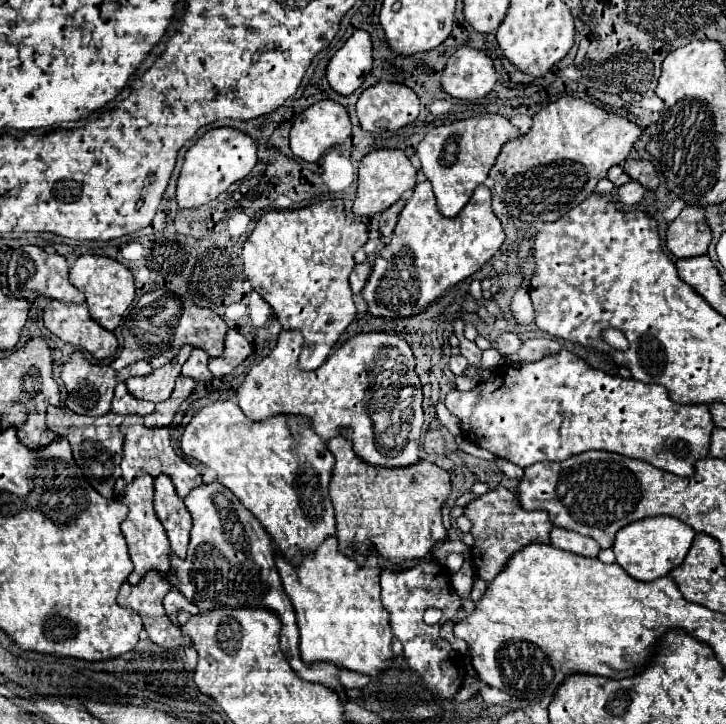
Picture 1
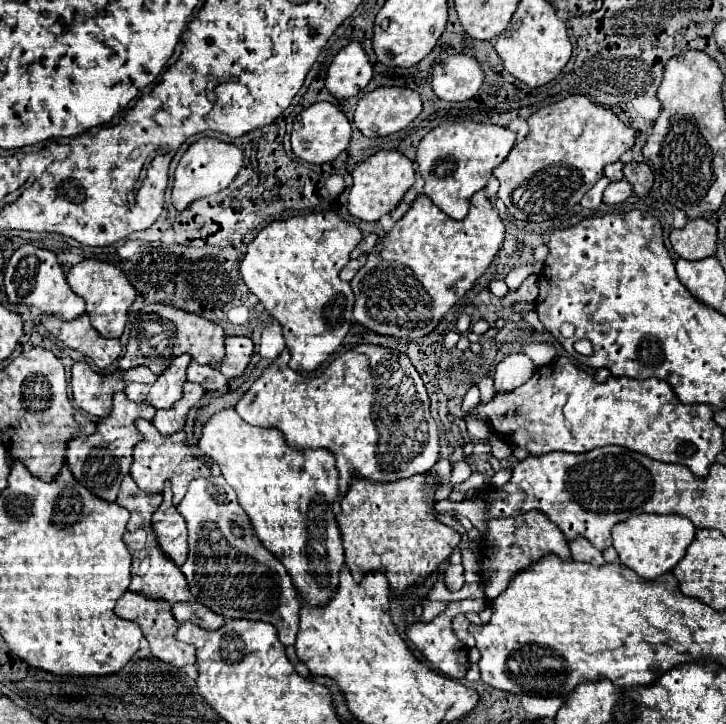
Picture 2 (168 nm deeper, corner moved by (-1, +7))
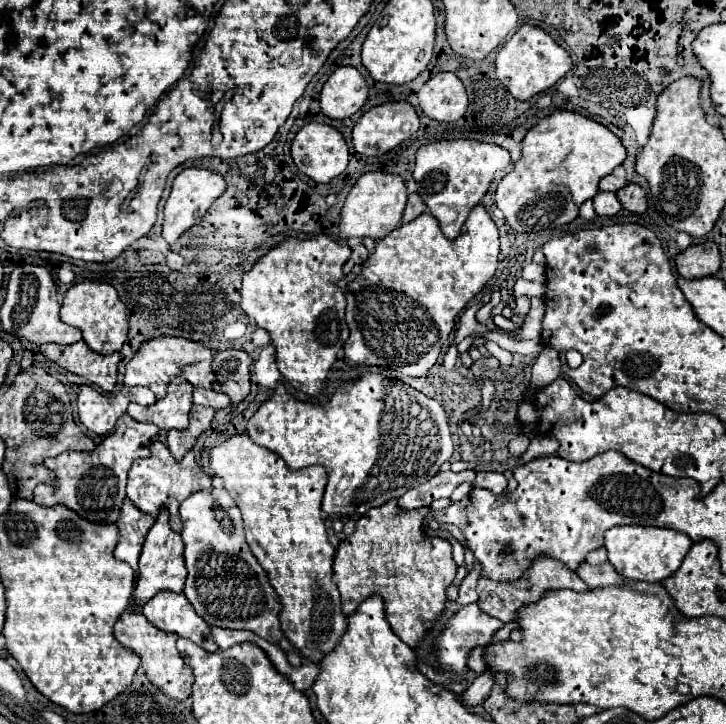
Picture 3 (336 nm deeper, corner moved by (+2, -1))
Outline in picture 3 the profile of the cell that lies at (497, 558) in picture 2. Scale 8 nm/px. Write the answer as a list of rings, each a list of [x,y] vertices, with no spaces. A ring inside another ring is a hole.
[[[544,556],[544,560],[536,560],[536,564],[532,564],[532,568],[528,572],[524,572],[524,580],[516,580],[516,584],[496,584],[494,580],[478,580],[476,592],[478,592],[478,606],[480,610],[484,610],[486,614],[502,620],[502,622],[514,622],[518,618],[518,610],[522,606],[534,604],[538,602],[544,592],[550,590],[574,590],[574,592],[588,592],[588,584],[584,584],[574,572],[568,572],[568,568],[564,568],[564,564],[556,564],[554,560],[548,560]]]

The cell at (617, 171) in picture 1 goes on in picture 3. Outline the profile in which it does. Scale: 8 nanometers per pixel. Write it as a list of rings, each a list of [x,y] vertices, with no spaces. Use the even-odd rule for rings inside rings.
[[[604,176],[602,180],[600,180],[600,190],[608,190],[608,192],[618,192],[620,188],[624,188],[628,182],[626,182],[626,178],[616,178],[616,176]]]

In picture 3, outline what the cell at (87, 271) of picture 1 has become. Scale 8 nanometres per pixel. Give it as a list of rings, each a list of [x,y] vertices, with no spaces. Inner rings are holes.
[[[80,282],[68,288],[60,308],[60,320],[68,326],[74,326],[82,332],[84,342],[96,354],[114,354],[122,348],[128,334],[126,306],[120,302],[116,290],[104,282]]]

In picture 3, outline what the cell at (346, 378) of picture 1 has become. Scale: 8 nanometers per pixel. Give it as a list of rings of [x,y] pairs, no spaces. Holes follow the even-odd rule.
[[[364,374],[356,382],[346,382],[336,394],[324,404],[306,404],[292,398],[284,384],[280,382],[270,400],[266,400],[260,410],[248,420],[248,436],[278,456],[292,468],[306,468],[320,464],[328,472],[328,484],[322,500],[322,510],[326,514],[338,514],[348,518],[360,518],[370,508],[382,506],[388,500],[400,498],[410,488],[416,488],[436,476],[444,462],[450,460],[454,444],[448,430],[448,418],[440,402],[424,396],[400,380],[390,380],[382,374]],[[348,478],[348,486],[340,492],[340,480]]]

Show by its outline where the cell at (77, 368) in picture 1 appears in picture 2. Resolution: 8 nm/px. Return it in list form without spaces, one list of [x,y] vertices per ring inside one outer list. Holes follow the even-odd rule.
[[[75,362],[71,368],[71,388],[77,408],[97,418],[103,418],[111,412],[113,394],[125,390],[129,382],[153,384],[155,380],[157,374],[147,366],[115,370],[113,374],[99,374],[87,362]]]

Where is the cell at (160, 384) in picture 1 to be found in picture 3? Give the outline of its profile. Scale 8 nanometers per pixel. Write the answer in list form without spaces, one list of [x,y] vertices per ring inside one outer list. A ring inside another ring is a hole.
[[[172,378],[168,394],[152,406],[130,404],[128,414],[138,422],[156,424],[160,430],[184,430],[188,428],[188,412],[192,408],[192,386],[186,380]]]

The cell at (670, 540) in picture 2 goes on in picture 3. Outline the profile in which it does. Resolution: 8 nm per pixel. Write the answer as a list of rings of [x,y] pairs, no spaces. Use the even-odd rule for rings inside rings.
[[[614,526],[606,532],[606,550],[608,560],[616,568],[618,574],[630,580],[644,580],[644,582],[662,582],[664,578],[672,576],[686,552],[692,546],[692,540],[676,530],[664,530],[654,526]]]

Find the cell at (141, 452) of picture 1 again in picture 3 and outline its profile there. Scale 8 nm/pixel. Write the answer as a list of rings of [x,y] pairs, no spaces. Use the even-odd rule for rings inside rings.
[[[152,442],[152,456],[144,460],[136,460],[128,472],[128,486],[126,486],[126,496],[128,500],[142,510],[144,514],[150,514],[156,518],[160,514],[160,508],[166,508],[170,512],[170,526],[174,532],[182,530],[182,522],[178,516],[180,504],[194,492],[208,490],[210,488],[210,476],[204,474],[204,470],[198,466],[196,458],[192,452],[182,462],[176,462],[166,444],[162,442]]]

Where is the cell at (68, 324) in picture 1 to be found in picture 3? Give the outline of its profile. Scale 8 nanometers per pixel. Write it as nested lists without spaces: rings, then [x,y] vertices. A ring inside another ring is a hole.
[[[84,340],[70,344],[68,348],[60,348],[58,344],[44,344],[40,348],[40,352],[50,362],[58,364],[60,368],[64,368],[72,374],[84,376],[90,384],[96,384],[104,392],[112,392],[114,386],[116,386],[118,362],[120,362],[118,354],[100,356],[100,354],[92,352],[84,344]]]

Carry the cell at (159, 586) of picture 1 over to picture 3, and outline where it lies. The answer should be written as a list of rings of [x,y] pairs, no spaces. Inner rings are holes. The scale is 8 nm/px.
[[[126,610],[124,616],[120,616],[120,620],[118,620],[116,626],[114,626],[114,636],[116,636],[116,640],[118,640],[124,648],[132,650],[134,654],[138,654],[138,656],[142,658],[142,668],[144,668],[148,680],[150,680],[154,686],[158,686],[168,698],[172,698],[172,700],[176,700],[176,702],[188,700],[188,696],[190,696],[190,692],[192,692],[194,680],[192,680],[192,670],[184,664],[182,656],[180,656],[178,650],[176,650],[176,640],[178,640],[176,634],[160,632],[160,628],[152,626],[152,624],[146,620],[144,614],[140,614],[140,612],[136,614],[136,612],[128,612],[128,610]]]

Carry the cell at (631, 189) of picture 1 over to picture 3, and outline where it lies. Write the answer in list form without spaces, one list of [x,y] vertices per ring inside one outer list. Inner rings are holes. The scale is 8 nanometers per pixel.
[[[598,192],[592,198],[592,202],[594,202],[594,212],[598,216],[614,216],[622,208],[616,194],[612,194],[612,192]]]

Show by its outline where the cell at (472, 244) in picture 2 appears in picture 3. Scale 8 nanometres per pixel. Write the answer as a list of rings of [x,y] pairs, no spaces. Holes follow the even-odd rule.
[[[476,206],[462,226],[462,232],[452,242],[442,236],[436,218],[428,212],[416,220],[398,226],[382,238],[362,264],[360,276],[346,288],[346,320],[350,338],[344,346],[348,366],[384,366],[396,368],[406,376],[422,378],[436,364],[442,348],[454,328],[458,312],[486,286],[498,268],[498,228],[482,206]]]

